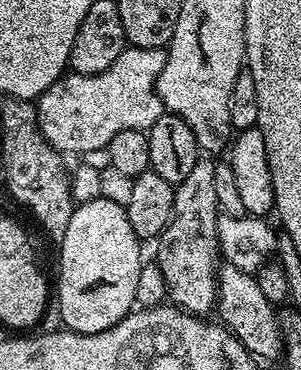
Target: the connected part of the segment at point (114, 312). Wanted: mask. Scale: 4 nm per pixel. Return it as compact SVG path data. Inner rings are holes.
M97 198L88 202L81 202L76 205L75 211L69 216L69 228L65 228L65 236L58 239L59 246L59 318L66 329L77 332L78 334L96 334L105 332L109 328L116 326L123 317L132 313L135 306L135 293L137 292L137 280L141 268L145 265L145 258L139 255L139 245L141 239L134 234L133 226L129 222L127 211L121 204L114 203L113 200Z

